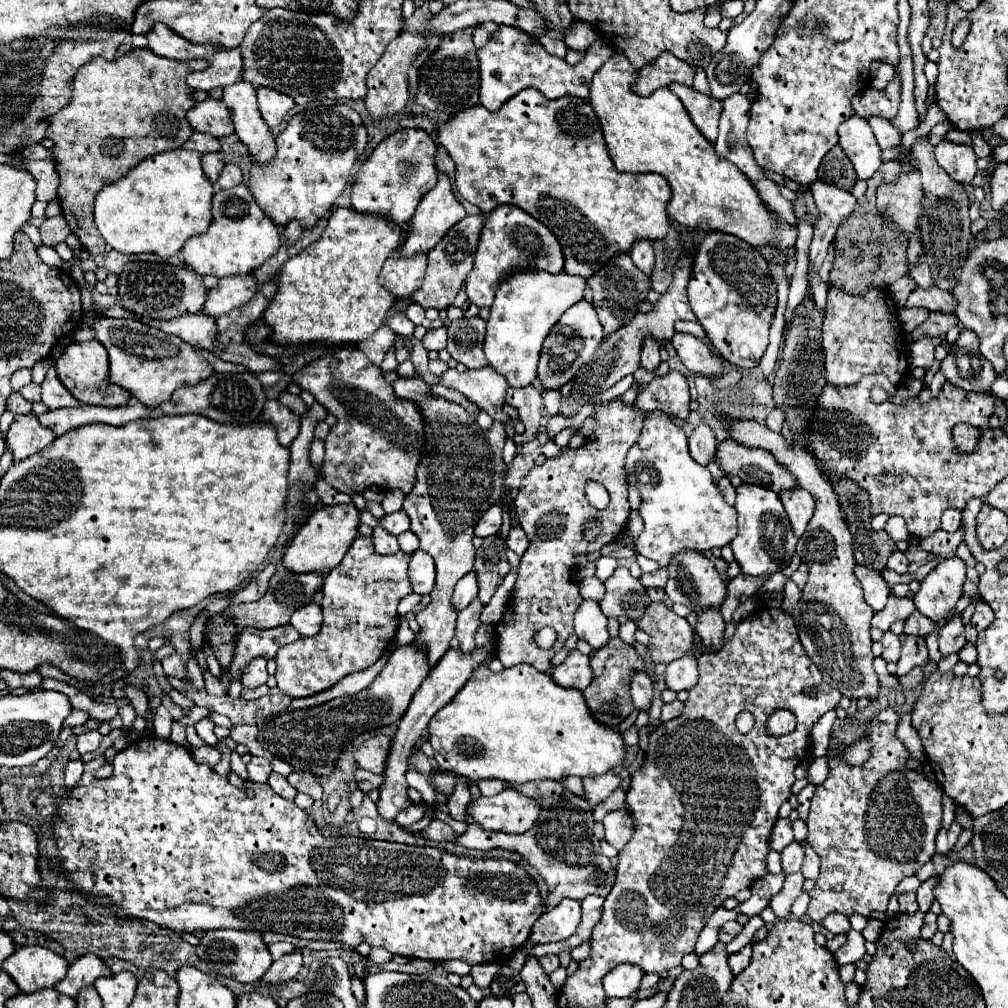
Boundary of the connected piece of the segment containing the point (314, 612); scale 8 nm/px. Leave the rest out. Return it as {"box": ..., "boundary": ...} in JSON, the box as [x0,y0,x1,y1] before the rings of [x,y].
{"box":[290,601,322,637],"boundary":[[[314,601],[304,605],[304,609],[298,609],[292,619],[290,625],[302,635],[302,637],[310,637],[316,635],[322,627],[322,609],[320,605],[316,605]]]}

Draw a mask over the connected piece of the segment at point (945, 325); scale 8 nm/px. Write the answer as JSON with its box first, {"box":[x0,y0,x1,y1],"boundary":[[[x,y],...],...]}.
{"box":[912,313,958,339],"boundary":[[[930,313],[930,319],[926,319],[918,329],[912,331],[912,339],[920,335],[930,335],[930,337],[944,337],[950,327],[954,327],[958,319],[954,315],[946,313]]]}

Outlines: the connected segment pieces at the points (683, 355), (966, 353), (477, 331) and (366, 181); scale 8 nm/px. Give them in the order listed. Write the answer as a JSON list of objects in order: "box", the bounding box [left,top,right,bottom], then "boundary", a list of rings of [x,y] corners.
[{"box":[672,333,722,377],"boundary":[[[676,333],[672,337],[672,345],[688,371],[698,373],[702,377],[720,377],[722,373],[720,357],[712,353],[708,345],[702,343],[698,337]]]},{"box":[942,329,996,391],"boundary":[[[962,329],[956,345],[948,345],[948,355],[942,361],[942,371],[948,381],[962,387],[964,391],[988,391],[996,373],[984,357],[980,357],[976,335]]]},{"box":[448,317,488,369],"boundary":[[[480,317],[452,321],[448,327],[448,353],[468,369],[482,369],[488,365],[482,345],[484,345],[486,321]]]},{"box":[352,129,436,225],"boundary":[[[400,129],[386,137],[358,169],[352,185],[352,207],[360,213],[386,215],[400,225],[414,215],[420,199],[436,181],[436,145],[430,135],[422,129]]]}]

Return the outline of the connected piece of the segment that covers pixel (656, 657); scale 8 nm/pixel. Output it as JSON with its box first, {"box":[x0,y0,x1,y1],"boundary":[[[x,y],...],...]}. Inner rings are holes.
{"box":[636,601,694,665],"boundary":[[[664,601],[650,603],[636,625],[650,635],[650,659],[654,665],[670,663],[692,649],[694,629],[686,619],[674,615]]]}

